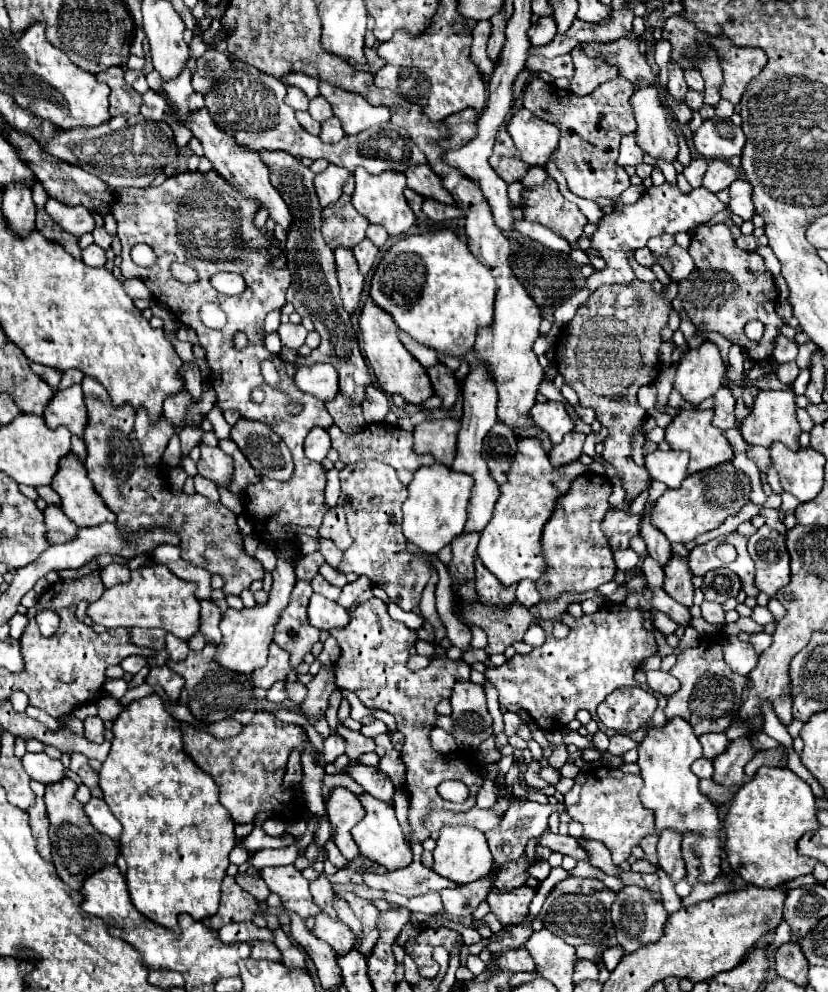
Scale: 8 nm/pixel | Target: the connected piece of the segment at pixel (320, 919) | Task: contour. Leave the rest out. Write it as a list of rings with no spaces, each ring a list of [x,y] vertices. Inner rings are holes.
[[[317,914],[315,918],[317,918],[317,922],[313,928],[313,934],[317,934],[317,938],[329,942],[337,954],[345,954],[353,948],[355,934],[351,932],[351,928],[345,922],[331,918],[329,914]]]

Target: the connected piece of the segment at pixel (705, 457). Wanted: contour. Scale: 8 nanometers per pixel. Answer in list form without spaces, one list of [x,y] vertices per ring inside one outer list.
[[[679,408],[677,416],[673,418],[673,422],[665,428],[665,440],[669,442],[669,446],[673,450],[687,450],[691,454],[689,458],[689,474],[709,468],[709,466],[717,466],[723,464],[725,460],[733,458],[733,448],[729,444],[729,440],[725,438],[725,434],[719,428],[713,428],[711,420],[713,420],[713,410],[685,410]]]

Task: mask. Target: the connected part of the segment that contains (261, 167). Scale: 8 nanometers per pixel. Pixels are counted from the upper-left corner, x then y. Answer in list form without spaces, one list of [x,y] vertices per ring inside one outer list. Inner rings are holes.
[[[203,108],[203,110],[195,110],[195,112],[189,112],[185,116],[185,120],[181,122],[183,126],[187,126],[193,136],[197,136],[203,144],[203,150],[205,150],[205,156],[213,162],[213,170],[217,170],[221,176],[225,176],[237,190],[241,190],[247,198],[257,198],[261,204],[269,206],[269,214],[275,218],[275,222],[279,222],[285,230],[289,228],[289,208],[285,204],[285,200],[281,198],[281,194],[273,188],[273,184],[269,182],[269,170],[267,166],[261,162],[259,158],[259,152],[251,150],[251,148],[245,148],[245,146],[239,146],[235,142],[233,136],[225,134],[225,130],[219,128],[219,124],[211,118],[209,110]]]

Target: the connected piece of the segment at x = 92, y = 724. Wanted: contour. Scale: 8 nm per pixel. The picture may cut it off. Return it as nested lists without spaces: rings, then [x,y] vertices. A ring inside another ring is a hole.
[[[89,716],[83,724],[85,724],[85,738],[87,740],[91,740],[95,744],[101,744],[105,740],[103,738],[105,728],[103,728],[103,720],[99,716]]]

